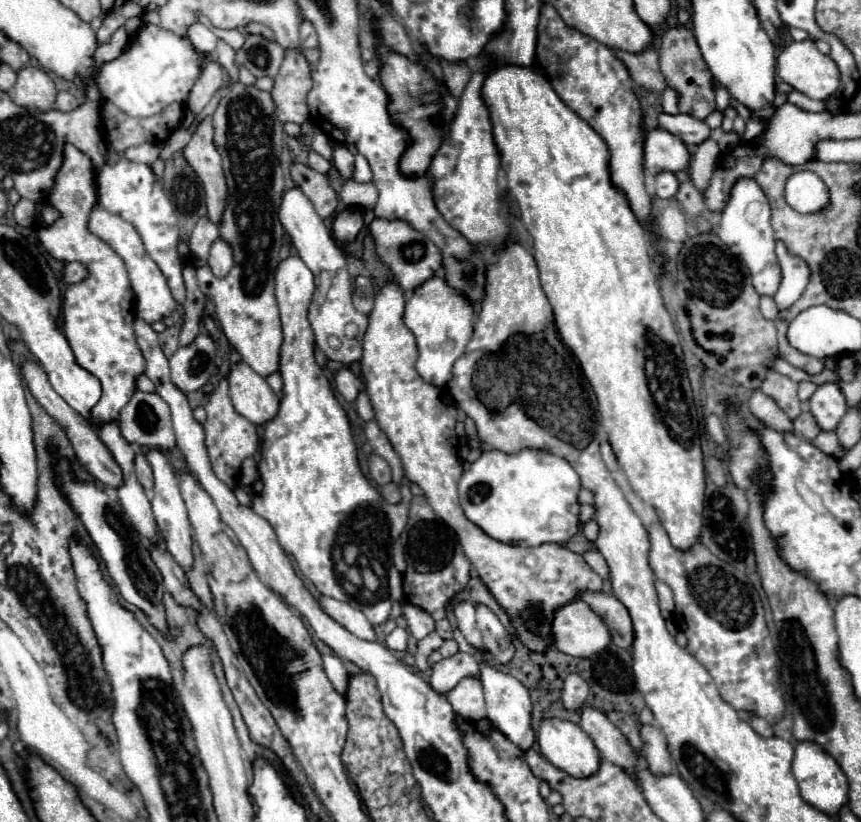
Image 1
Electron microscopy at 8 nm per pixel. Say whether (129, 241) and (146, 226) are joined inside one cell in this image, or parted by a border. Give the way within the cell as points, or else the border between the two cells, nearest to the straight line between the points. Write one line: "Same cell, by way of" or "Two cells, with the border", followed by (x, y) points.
Two cells, with the border (98, 205), (105, 208), (109, 213), (119, 215), (119, 217), (122, 217), (135, 227), (143, 240), (147, 255), (157, 263), (167, 281)

